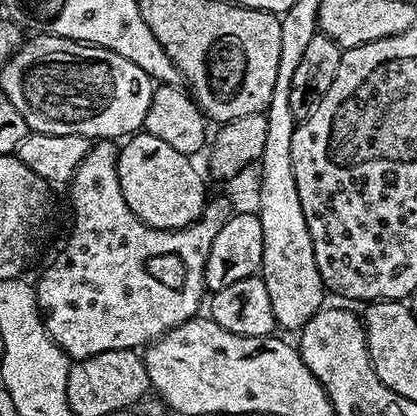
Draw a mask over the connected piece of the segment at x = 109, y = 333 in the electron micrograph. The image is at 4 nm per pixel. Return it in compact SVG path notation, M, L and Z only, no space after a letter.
M98 140L73 172L68 186L69 197L73 200L73 230L65 246L58 251L57 258L35 281L37 312L41 314L45 330L66 357L74 362L112 349L137 351L142 348L140 345L148 346L162 336L161 325L157 325L157 321L161 321L161 301L153 301L153 297L157 297L157 285L153 287L151 280L145 278L138 262L139 257L149 251L153 229L141 222L127 207L127 199L123 199L117 174L118 152L116 140Z

